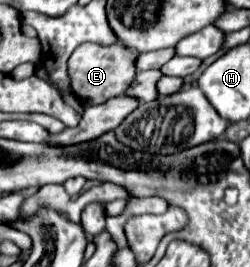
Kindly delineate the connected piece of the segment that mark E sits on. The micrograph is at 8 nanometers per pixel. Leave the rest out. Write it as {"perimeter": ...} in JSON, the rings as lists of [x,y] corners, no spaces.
{"perimeter":[[[84,43],[80,45],[68,59],[68,77],[70,77],[70,87],[88,105],[100,105],[106,103],[112,97],[124,95],[124,91],[130,87],[132,79],[136,77],[136,61],[138,53],[130,51],[128,47],[114,43],[114,45],[96,45],[96,43]]]}

